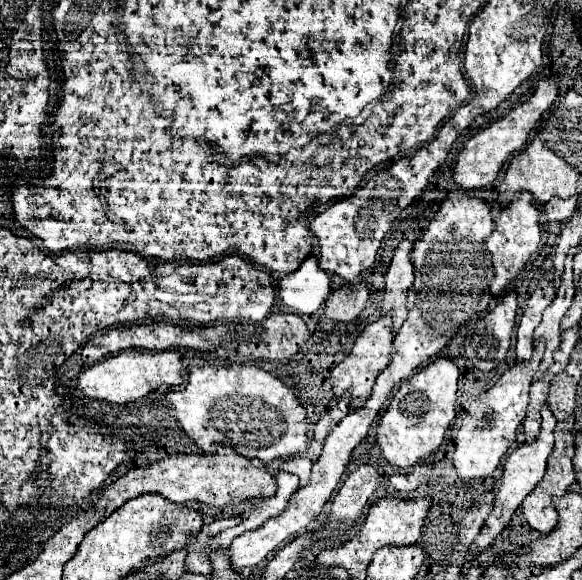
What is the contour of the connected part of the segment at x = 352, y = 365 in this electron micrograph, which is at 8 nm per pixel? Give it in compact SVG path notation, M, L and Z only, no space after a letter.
M386 314L386 316L378 318L376 322L368 324L364 328L364 332L358 336L358 340L354 342L352 352L330 374L330 380L332 380L332 386L334 386L334 394L342 396L346 390L350 390L352 392L352 404L350 406L354 408L354 406L364 404L368 400L370 392L372 392L376 376L392 360L392 342L394 342L394 332L392 332L392 316L390 314Z

